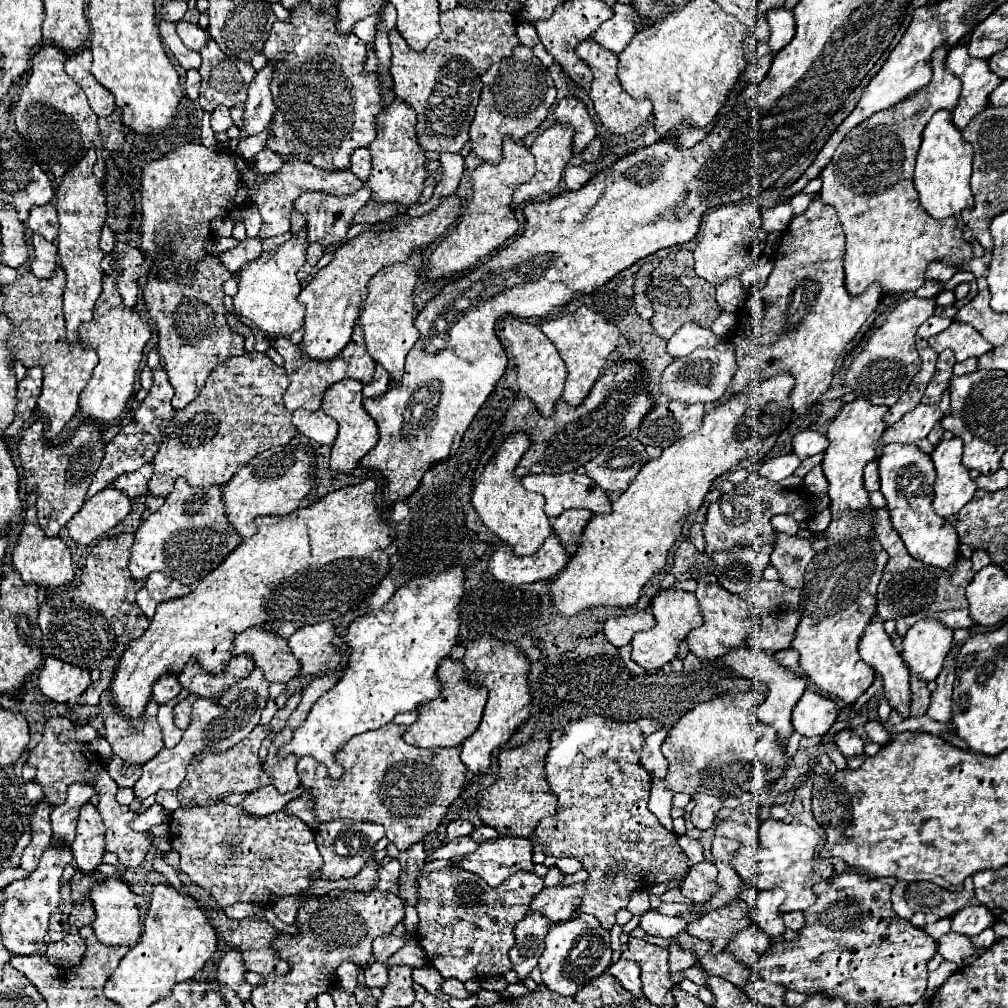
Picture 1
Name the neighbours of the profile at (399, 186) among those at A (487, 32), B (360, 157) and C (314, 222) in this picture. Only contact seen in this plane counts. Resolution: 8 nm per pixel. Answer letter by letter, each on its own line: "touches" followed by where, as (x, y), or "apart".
A: touches (415, 122)
B: touches (371, 163)
C: touches (369, 189)

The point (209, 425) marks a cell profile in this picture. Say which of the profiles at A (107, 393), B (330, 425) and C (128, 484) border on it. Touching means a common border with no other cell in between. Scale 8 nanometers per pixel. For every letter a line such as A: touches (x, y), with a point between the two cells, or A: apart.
A: apart
B: touches (293, 424)
C: touches (150, 477)

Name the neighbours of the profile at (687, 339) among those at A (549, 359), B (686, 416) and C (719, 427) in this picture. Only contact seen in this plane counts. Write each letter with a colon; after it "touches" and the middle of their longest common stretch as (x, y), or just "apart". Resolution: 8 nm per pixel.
A: apart
B: apart
C: apart

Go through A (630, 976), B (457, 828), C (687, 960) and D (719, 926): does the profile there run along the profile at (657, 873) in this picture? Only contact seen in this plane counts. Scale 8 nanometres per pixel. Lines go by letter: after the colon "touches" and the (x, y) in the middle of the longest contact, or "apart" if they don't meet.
A: apart
B: apart
C: apart
D: apart

